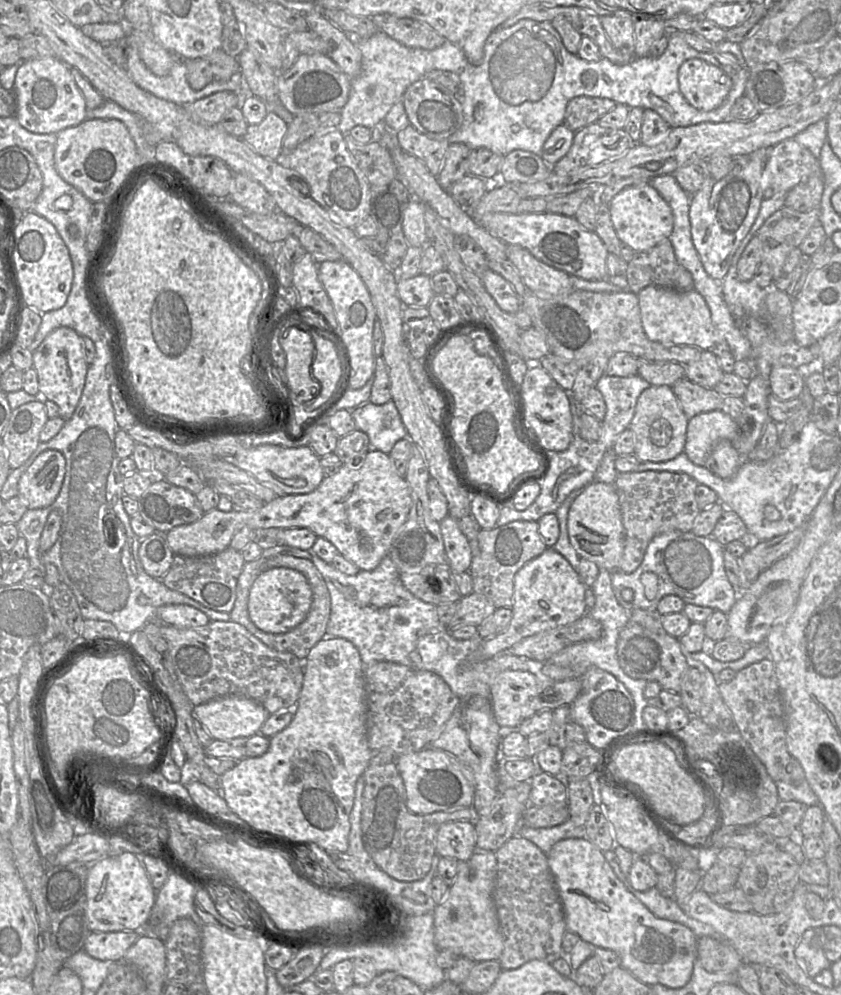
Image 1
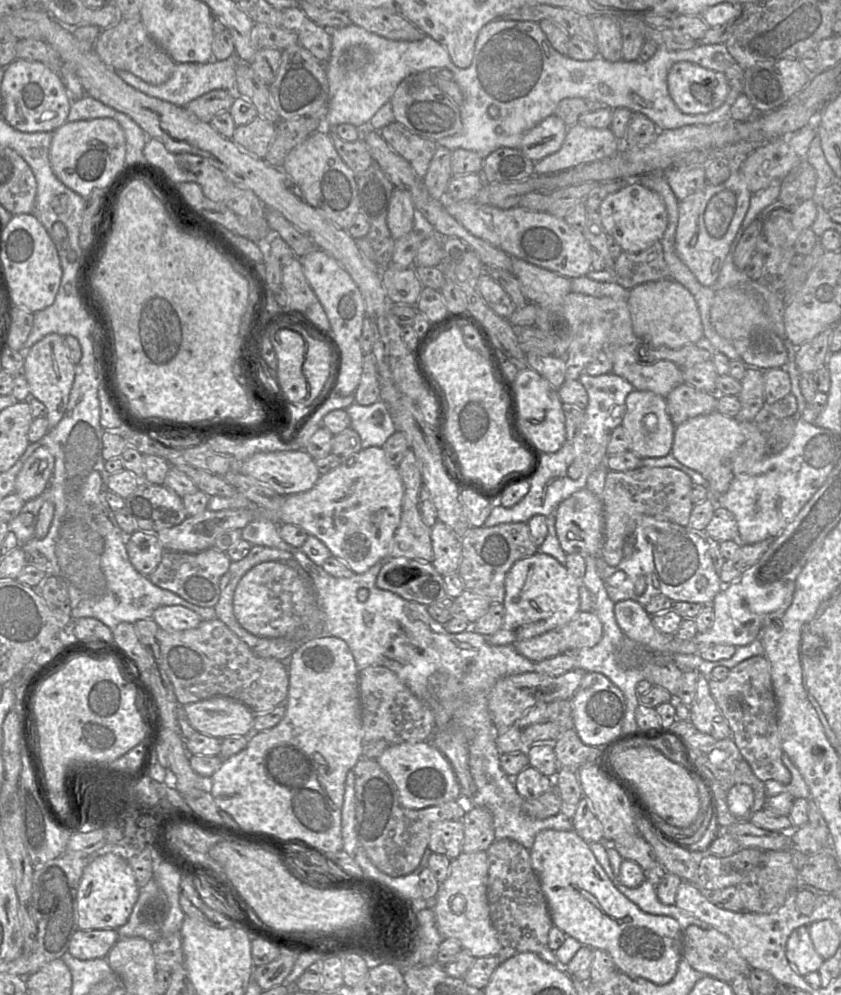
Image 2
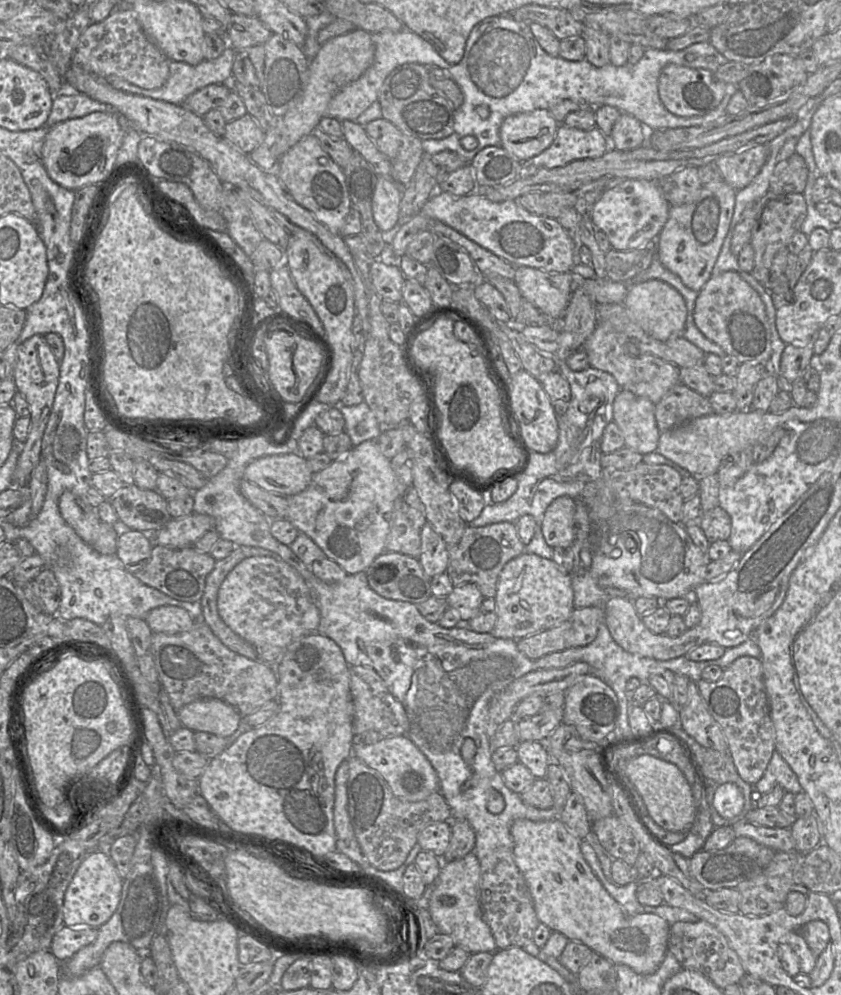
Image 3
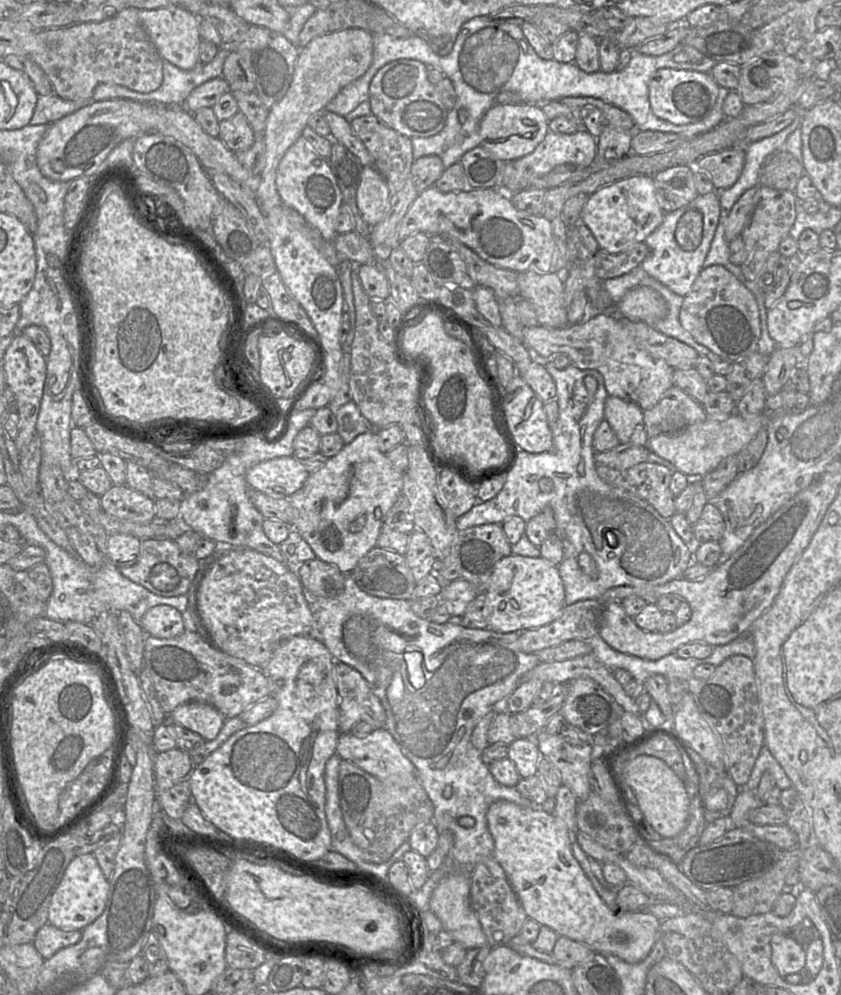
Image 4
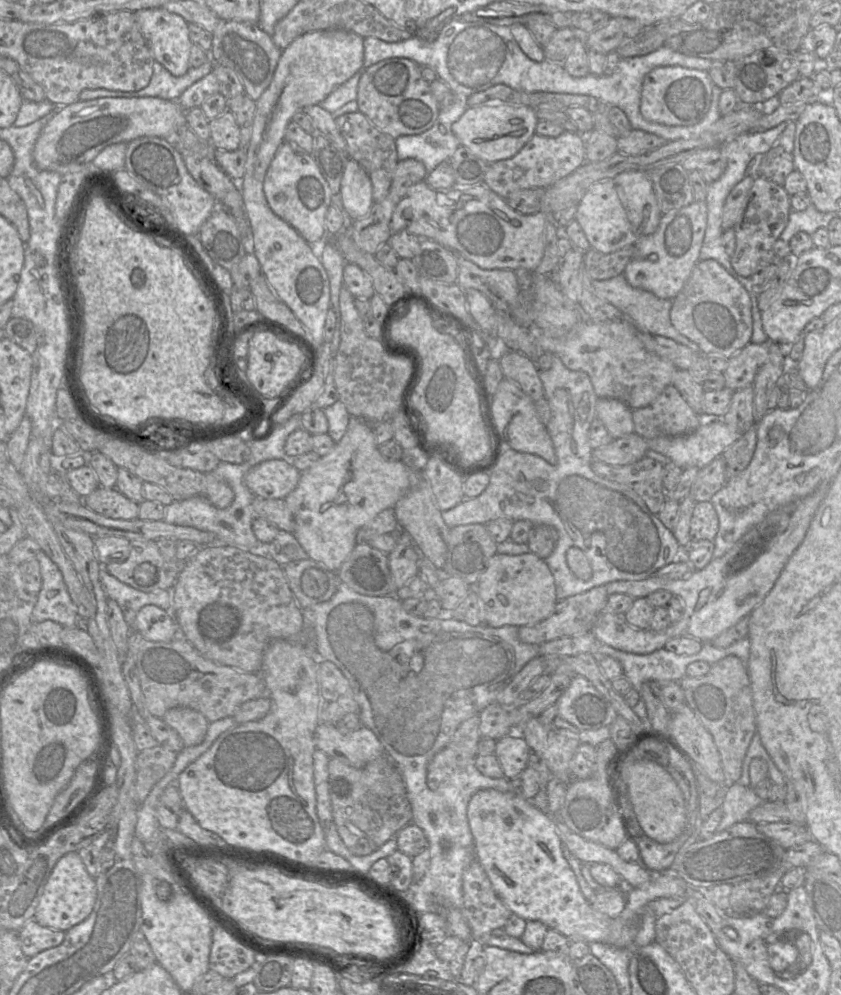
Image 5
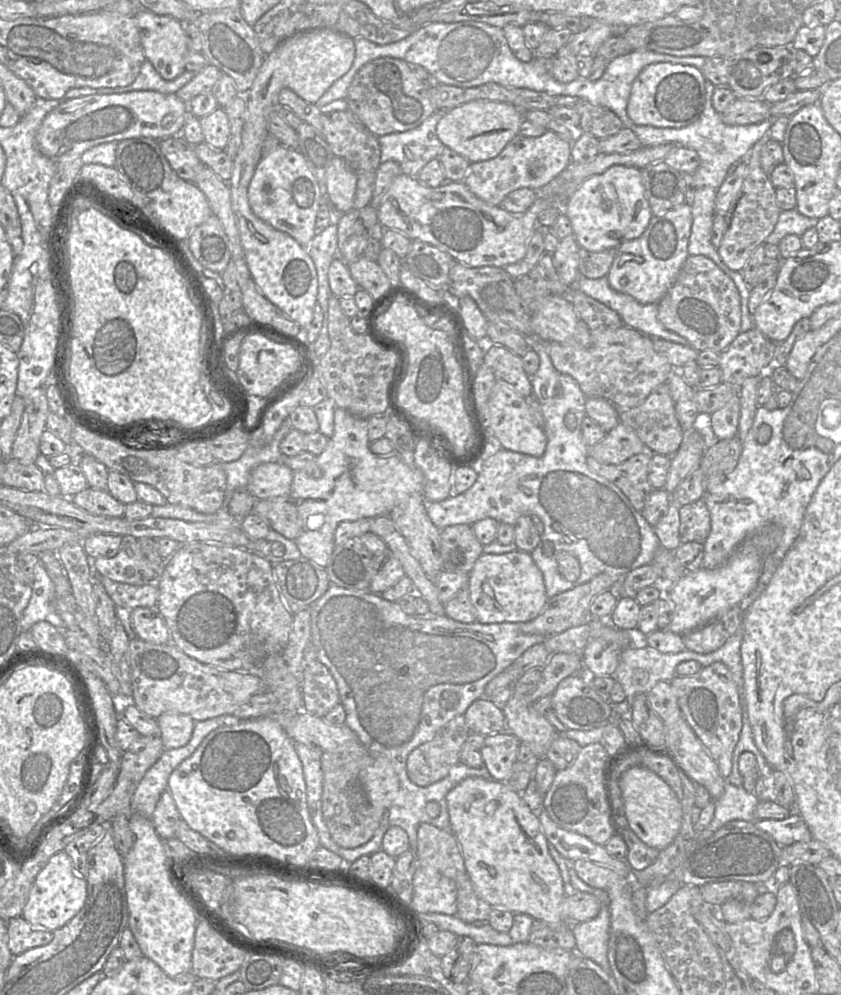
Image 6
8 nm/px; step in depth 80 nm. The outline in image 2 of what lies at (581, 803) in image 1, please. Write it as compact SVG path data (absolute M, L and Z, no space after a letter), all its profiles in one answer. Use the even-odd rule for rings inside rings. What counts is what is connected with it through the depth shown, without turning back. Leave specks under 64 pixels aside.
M559 768L557 773L549 778L554 780L554 788L561 798L560 813L571 819L579 801L585 797L578 776L573 770Z

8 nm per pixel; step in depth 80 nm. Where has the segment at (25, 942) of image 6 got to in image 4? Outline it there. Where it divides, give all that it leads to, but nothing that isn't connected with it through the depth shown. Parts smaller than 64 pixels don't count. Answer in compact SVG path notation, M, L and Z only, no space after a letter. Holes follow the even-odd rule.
M47 924L37 932L32 945L46 960L61 949L76 944L81 936L81 931L61 930Z

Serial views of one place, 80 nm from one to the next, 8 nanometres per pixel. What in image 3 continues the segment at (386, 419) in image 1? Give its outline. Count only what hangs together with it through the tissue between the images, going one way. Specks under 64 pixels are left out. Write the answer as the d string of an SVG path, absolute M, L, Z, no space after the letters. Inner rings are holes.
M364 401L360 404L347 406L341 403L337 403L333 405L334 407L338 407L342 412L345 418L345 432L350 436L353 446L357 446L363 441L366 440L376 440L379 435L386 429L387 427L394 427L383 425L376 417L375 413L369 407L369 405Z

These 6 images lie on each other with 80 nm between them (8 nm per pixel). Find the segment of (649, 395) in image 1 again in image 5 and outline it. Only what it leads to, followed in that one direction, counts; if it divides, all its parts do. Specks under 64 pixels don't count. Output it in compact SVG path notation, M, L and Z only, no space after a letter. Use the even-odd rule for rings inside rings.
M599 398L596 413L614 439L635 432L633 409L619 399Z

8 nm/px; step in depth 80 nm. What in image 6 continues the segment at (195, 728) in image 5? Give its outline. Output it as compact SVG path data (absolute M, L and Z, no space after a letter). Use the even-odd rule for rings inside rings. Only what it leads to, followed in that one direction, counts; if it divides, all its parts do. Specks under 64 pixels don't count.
M164 713L157 719L164 749L179 748L188 743L195 721L188 715Z

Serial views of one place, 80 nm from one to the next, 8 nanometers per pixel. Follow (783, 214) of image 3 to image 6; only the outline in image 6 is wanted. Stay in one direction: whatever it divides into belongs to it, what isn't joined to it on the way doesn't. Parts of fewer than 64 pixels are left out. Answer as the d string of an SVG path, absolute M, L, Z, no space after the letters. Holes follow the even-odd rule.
M766 139L758 141L748 152L747 175L742 192L730 216L728 230L717 248L723 262L736 272L742 270L756 248L765 245L782 212L776 200L776 188L760 164L760 151Z

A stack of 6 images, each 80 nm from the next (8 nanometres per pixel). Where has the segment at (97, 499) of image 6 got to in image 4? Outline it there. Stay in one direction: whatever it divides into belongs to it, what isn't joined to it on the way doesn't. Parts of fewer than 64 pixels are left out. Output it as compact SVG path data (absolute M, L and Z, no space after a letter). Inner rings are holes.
M113 485L99 496L100 505L107 514L135 523L150 523L156 519L155 500L126 485Z

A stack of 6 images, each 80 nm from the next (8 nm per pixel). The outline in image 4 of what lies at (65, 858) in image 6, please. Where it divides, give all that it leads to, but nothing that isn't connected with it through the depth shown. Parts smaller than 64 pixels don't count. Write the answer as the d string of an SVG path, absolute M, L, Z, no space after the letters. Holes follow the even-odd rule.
M93 854L75 857L65 870L52 896L48 911L48 924L61 930L82 931L103 913L109 888L109 883Z

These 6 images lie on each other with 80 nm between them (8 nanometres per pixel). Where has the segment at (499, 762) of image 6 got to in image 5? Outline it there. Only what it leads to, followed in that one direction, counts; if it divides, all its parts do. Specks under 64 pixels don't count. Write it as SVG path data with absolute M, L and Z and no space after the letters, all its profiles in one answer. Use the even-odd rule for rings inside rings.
M512 732L496 741L494 755L498 758L506 779L512 780L528 768L532 750L519 732Z

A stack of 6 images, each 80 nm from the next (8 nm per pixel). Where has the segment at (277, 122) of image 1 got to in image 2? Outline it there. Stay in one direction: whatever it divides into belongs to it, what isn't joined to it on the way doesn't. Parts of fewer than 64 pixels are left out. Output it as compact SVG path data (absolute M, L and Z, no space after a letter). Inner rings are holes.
M257 116L248 124L236 126L231 140L251 154L264 158L275 131L276 123L271 123Z

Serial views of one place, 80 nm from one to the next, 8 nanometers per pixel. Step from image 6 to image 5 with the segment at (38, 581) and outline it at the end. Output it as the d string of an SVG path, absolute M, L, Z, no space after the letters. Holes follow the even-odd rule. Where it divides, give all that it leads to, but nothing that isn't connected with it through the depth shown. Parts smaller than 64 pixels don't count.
M43 552L37 555L40 562L42 589L31 619L34 623L51 620L63 627L81 624L78 606L72 601L62 573L55 563Z

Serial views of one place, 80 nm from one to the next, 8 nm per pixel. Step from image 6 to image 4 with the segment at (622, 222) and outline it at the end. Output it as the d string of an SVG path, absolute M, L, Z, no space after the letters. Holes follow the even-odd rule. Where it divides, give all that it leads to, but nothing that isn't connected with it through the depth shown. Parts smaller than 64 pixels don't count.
M633 175L605 185L588 196L580 220L591 230L600 249L616 254L643 243L663 222L665 212L657 198L655 182L651 175Z

